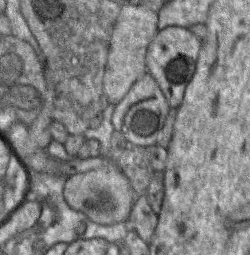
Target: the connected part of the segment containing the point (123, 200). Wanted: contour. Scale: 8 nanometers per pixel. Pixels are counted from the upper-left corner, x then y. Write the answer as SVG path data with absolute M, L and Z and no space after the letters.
M116 162L67 178L63 188L63 197L70 208L84 213L94 223L106 226L126 222L136 198L129 180Z

